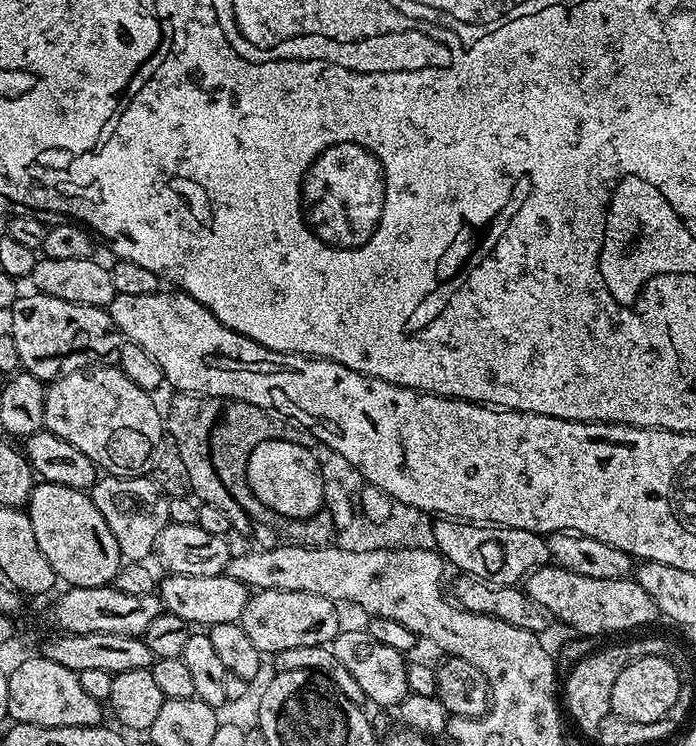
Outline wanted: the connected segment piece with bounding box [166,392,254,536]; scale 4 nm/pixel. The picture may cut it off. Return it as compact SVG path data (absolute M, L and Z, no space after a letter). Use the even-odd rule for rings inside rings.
M176 392L172 398L170 414L166 418L166 435L174 438L174 443L178 446L178 454L186 466L186 474L190 477L189 493L200 504L209 504L217 510L222 510L235 535L248 536L252 528L254 529L254 521L246 514L246 510L242 510L242 506L238 506L238 502L234 502L230 490L222 486L218 473L214 471L214 462L210 458L210 434L220 418L221 411L221 397L200 396L196 392Z

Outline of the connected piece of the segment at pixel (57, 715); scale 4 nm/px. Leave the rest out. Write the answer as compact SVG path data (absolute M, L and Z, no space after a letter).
M33 654L8 672L8 720L47 728L94 728L101 723L105 709L101 701L82 690L79 675L58 662Z

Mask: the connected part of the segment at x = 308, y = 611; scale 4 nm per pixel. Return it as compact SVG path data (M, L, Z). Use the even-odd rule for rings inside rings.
M257 591L249 595L239 624L261 654L275 654L294 646L328 646L342 630L337 601L309 592Z

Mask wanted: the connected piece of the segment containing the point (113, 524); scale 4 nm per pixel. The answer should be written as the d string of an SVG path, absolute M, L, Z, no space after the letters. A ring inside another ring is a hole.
M108 474L97 479L90 489L90 495L94 506L98 506L98 514L106 518L110 534L114 534L114 542L118 542L121 557L128 562L147 561L153 555L158 534L170 523L168 500L159 486L151 478L145 478L140 474L131 476Z

